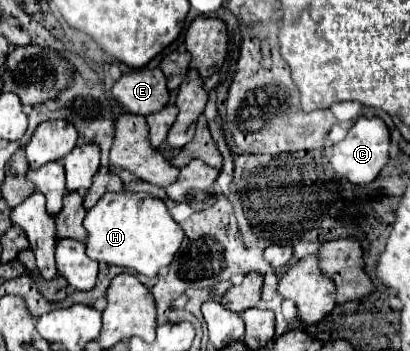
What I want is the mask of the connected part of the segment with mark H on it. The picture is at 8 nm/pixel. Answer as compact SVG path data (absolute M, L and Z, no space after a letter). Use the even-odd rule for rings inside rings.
M104 193L88 211L84 227L88 231L88 257L108 265L134 269L146 277L154 277L162 267L168 267L184 239L184 231L172 219L164 201L150 193Z

